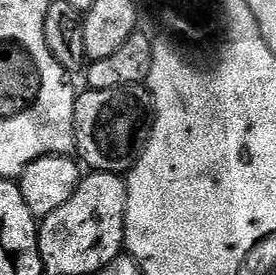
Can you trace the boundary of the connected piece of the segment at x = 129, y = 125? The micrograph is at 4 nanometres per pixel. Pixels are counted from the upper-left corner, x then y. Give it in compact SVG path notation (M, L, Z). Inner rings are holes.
M145 85L120 87L119 89L85 89L77 95L75 101L75 137L77 146L75 155L90 172L106 171L112 175L124 176L133 170L141 159L145 147L149 144L149 132L153 130L153 97Z

